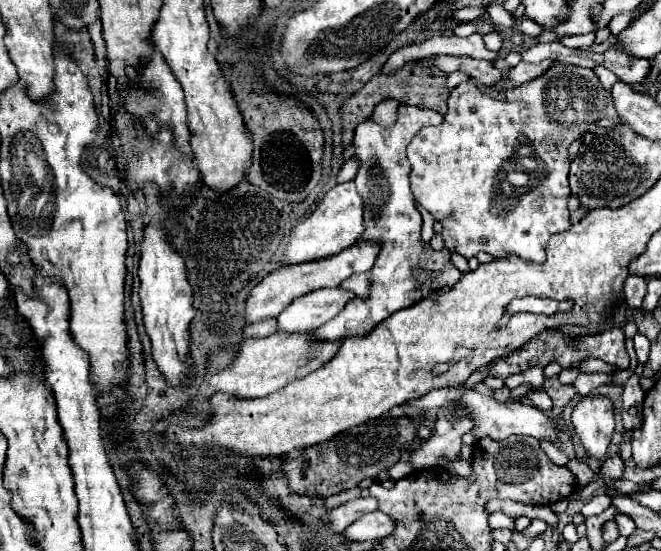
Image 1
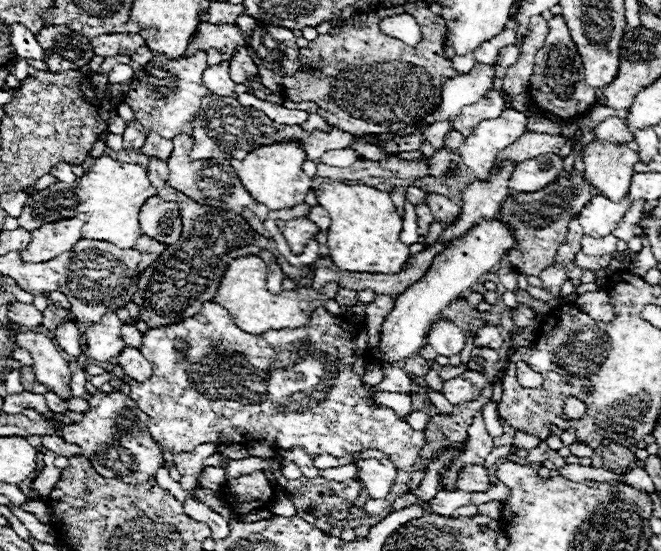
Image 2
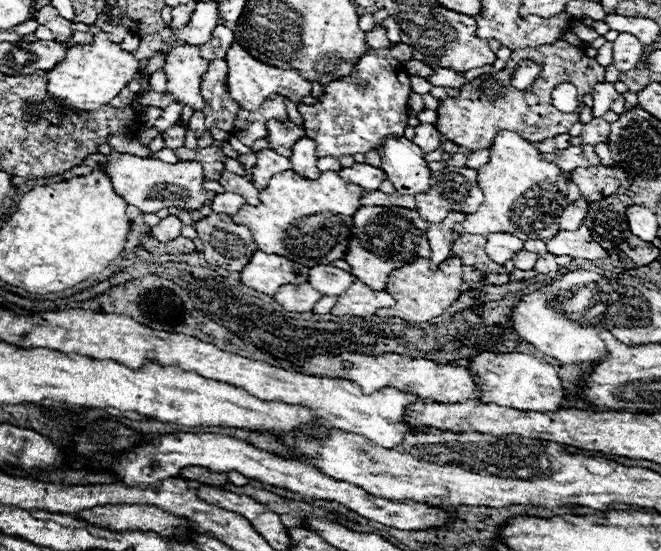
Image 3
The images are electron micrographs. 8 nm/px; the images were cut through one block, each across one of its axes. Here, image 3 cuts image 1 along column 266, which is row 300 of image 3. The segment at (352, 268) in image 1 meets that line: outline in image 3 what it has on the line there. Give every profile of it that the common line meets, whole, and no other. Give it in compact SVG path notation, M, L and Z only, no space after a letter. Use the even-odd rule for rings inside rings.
M308 282L302 284L286 284L274 294L274 300L286 312L310 312L314 304L322 298L318 290L314 290Z

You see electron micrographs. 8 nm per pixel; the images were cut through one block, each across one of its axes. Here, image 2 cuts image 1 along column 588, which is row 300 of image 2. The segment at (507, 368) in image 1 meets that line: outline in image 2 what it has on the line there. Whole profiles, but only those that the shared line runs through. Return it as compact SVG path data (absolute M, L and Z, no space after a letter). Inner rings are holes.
M338 290L338 294L336 294L336 298L334 298L340 306L356 306L358 304L358 300L356 300L356 294L352 292L352 290Z

